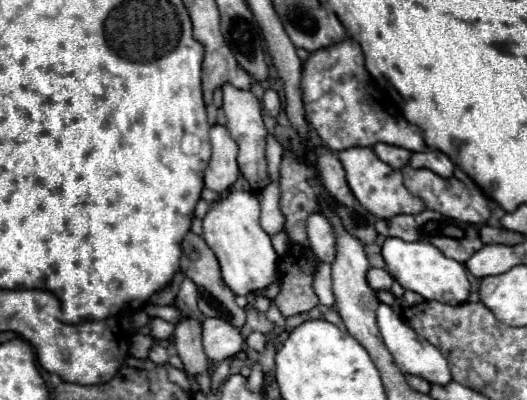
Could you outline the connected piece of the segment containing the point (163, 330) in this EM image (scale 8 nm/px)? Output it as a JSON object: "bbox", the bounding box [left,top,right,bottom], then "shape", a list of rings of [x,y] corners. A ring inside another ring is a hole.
{"bbox":[150,318,176,340],"shape":[[[154,318],[150,334],[152,334],[154,338],[160,338],[160,340],[168,340],[168,338],[172,338],[172,336],[174,336],[174,328],[176,328],[174,324],[170,324],[170,322],[162,320],[162,318]]]}

